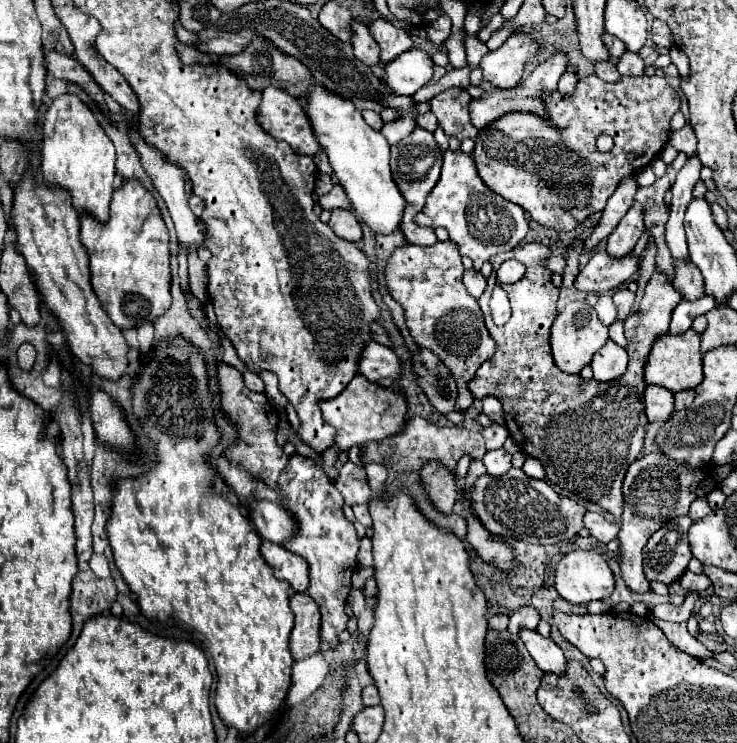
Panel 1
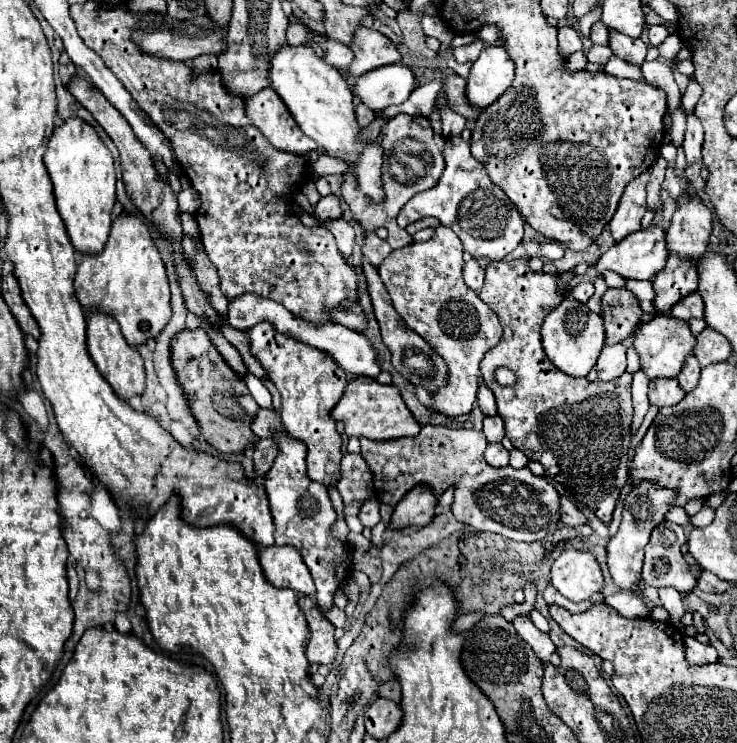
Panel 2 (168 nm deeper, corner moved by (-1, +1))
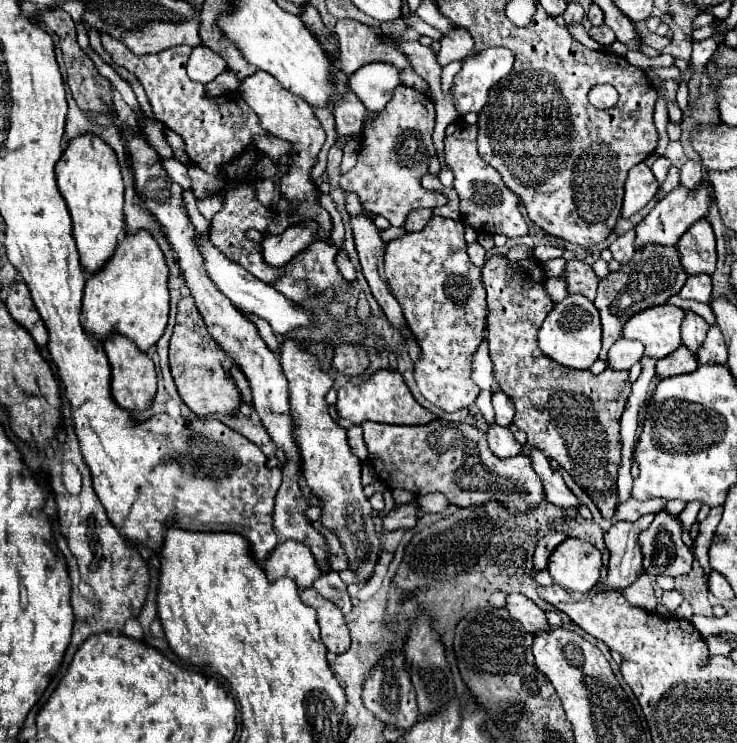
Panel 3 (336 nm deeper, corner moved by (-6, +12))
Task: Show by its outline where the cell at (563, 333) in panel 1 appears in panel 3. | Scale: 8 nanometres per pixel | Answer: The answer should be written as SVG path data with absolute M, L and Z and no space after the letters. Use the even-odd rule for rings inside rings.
M566 296L558 302L538 332L538 348L550 360L574 370L588 370L602 348L602 324L596 306L584 296Z

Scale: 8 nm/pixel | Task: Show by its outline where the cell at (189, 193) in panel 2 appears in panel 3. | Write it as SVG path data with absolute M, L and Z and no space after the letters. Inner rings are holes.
M162 158L162 166L176 184L180 184L182 188L190 188L190 176L184 164L180 164L176 158Z

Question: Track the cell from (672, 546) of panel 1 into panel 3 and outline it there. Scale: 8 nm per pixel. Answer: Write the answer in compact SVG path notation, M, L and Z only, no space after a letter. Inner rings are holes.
M658 512L652 524L640 532L638 542L644 554L644 570L652 576L682 576L692 570L694 554L682 542L678 518Z

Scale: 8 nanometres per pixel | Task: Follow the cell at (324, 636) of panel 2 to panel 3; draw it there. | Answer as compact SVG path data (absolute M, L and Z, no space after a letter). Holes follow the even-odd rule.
M306 588L300 594L302 602L318 612L318 624L326 648L334 654L342 654L350 648L350 630L344 622L344 614L332 602L324 600L314 588Z

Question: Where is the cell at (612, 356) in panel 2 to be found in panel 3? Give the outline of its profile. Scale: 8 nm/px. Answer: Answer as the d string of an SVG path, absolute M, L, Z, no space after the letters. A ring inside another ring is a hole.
M616 340L608 352L608 366L614 370L630 370L642 358L642 344L638 340Z

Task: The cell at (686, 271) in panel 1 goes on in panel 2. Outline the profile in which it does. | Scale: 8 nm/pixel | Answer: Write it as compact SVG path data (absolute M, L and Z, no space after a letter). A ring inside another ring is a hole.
M689 197L679 205L667 231L669 255L679 255L685 261L695 261L707 251L713 231L713 213L699 199Z

